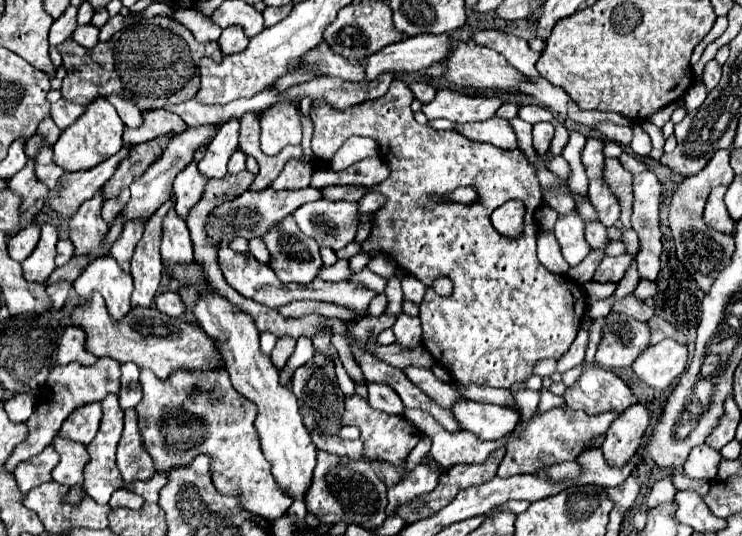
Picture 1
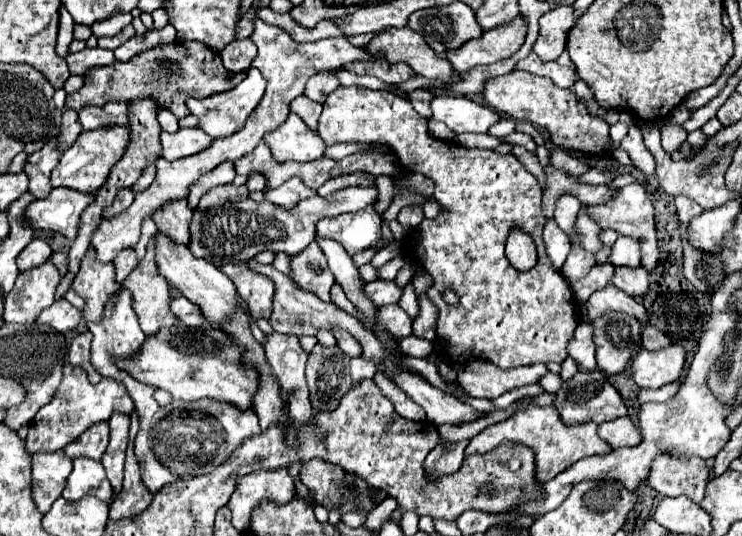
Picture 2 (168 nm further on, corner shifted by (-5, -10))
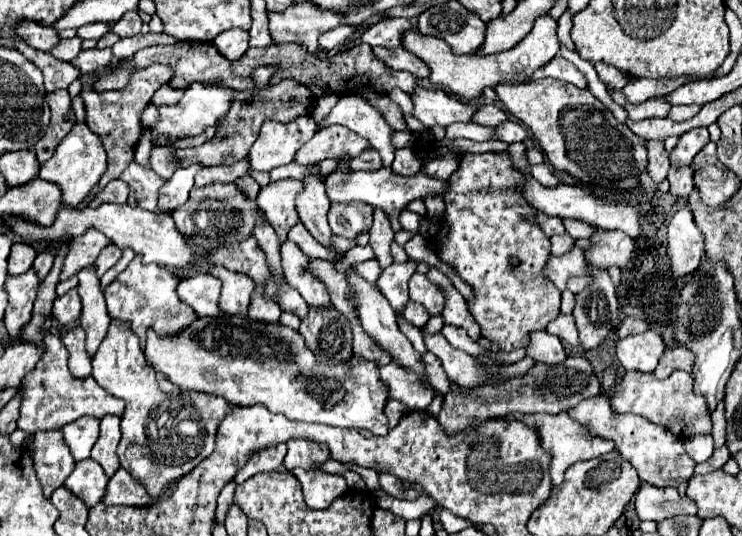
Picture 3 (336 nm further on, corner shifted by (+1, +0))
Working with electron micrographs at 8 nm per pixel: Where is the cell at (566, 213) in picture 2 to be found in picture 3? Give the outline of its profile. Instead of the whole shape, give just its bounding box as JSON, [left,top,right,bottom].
[532,164,560,188]

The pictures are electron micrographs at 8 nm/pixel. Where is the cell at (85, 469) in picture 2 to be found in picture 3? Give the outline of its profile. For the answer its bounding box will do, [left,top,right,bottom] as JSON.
[64,458,108,508]

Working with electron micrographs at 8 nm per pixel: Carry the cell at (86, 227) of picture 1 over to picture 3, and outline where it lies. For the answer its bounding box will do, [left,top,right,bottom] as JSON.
[78,266,110,356]

